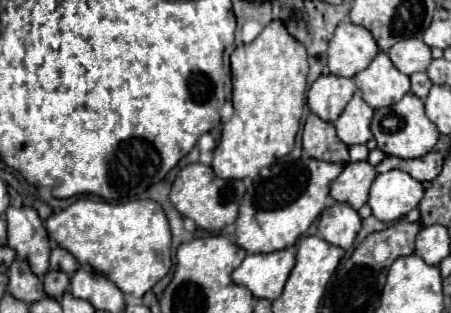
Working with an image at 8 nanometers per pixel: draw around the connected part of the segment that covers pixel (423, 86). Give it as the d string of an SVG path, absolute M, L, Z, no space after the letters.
M425 72L411 74L411 92L413 92L415 96L419 96L421 100L427 98L431 86L433 86L433 84L431 84L431 80L429 80L429 76L427 76Z

